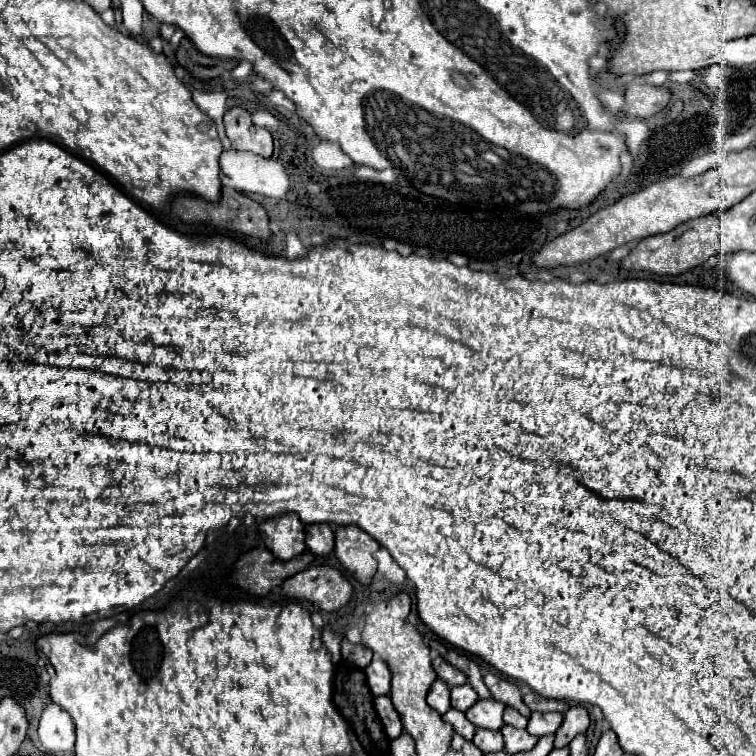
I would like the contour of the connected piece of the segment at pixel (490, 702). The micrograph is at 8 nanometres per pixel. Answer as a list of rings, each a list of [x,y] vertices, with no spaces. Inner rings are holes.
[[[479,699],[465,715],[475,727],[499,731],[503,727],[503,709],[505,705],[495,699]]]

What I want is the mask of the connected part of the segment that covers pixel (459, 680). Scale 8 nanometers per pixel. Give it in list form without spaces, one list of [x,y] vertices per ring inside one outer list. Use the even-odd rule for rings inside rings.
[[[443,657],[433,659],[433,669],[435,669],[437,677],[441,677],[449,687],[457,687],[457,685],[467,683],[467,677],[461,671],[457,671],[455,667],[451,667],[449,663],[445,663]]]

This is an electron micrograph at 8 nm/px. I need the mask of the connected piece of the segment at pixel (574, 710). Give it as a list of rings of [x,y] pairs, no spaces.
[[[571,707],[561,723],[561,727],[557,729],[555,733],[555,749],[561,749],[561,747],[567,747],[569,741],[579,735],[579,733],[585,733],[589,727],[589,715],[585,711],[585,707]]]

